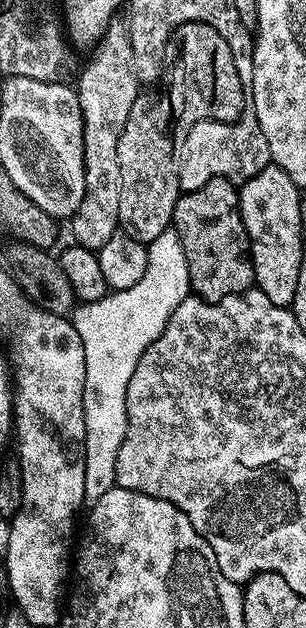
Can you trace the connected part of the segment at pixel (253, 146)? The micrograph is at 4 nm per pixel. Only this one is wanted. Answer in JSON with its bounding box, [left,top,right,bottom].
[180,114,272,193]

